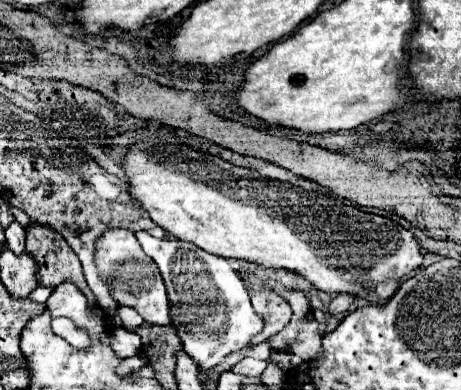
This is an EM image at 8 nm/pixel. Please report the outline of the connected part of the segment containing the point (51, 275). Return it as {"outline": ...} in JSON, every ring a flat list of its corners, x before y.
{"outline":[[32,222,26,230,26,252,36,260,36,264,40,264,40,272,36,274,36,278,40,280,40,286,48,286,48,288,56,288,60,286,64,280,72,280,72,284,76,284,88,300,88,306,90,308,96,308,96,312,100,312,100,316,104,316,104,312,100,310,100,306,96,304,96,296,92,294,92,290,88,288,86,280,84,280,84,272,82,272,82,264,78,260,78,256,72,252,72,248,68,246,68,242,58,234,54,232,52,228,48,226,40,226,36,222]]}

